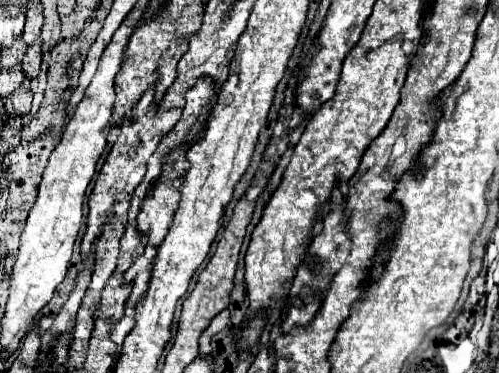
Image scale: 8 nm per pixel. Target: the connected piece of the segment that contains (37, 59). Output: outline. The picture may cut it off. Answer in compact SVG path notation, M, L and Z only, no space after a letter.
M38 37L34 43L28 45L28 51L26 51L24 61L22 61L22 69L24 69L26 77L30 77L30 79L38 77L40 63L42 63L42 39Z

